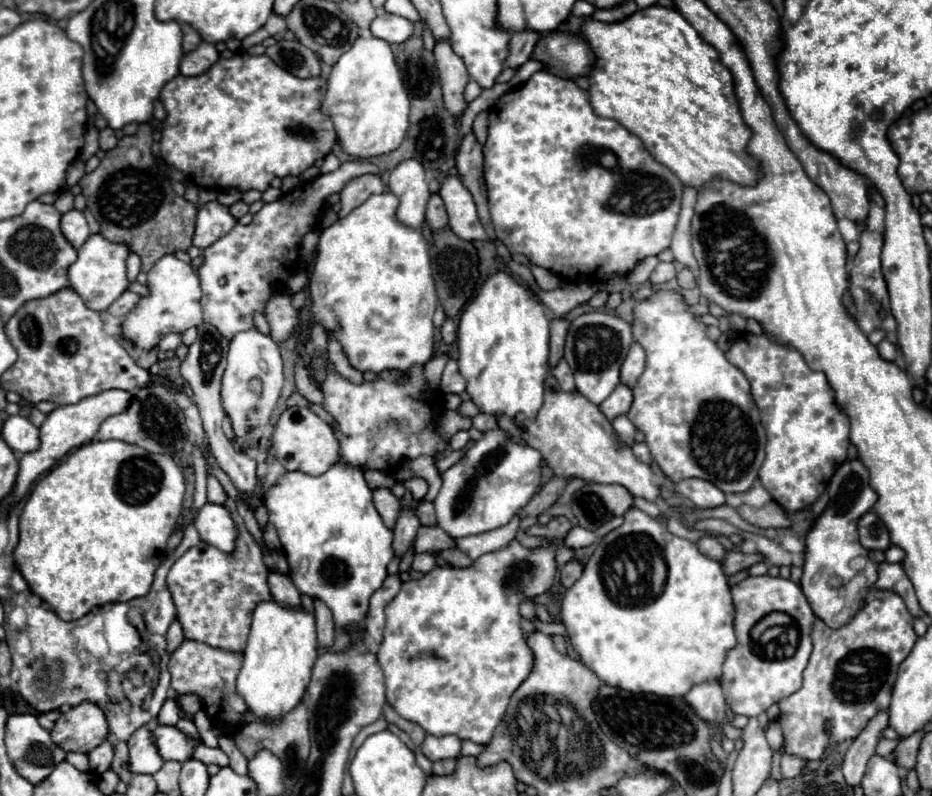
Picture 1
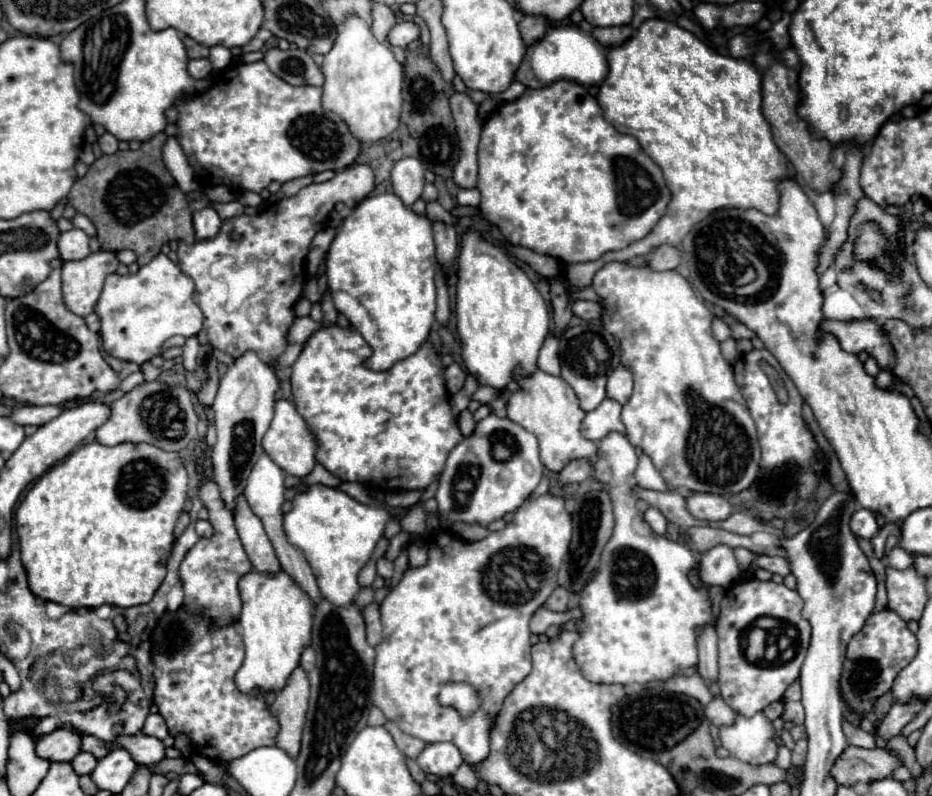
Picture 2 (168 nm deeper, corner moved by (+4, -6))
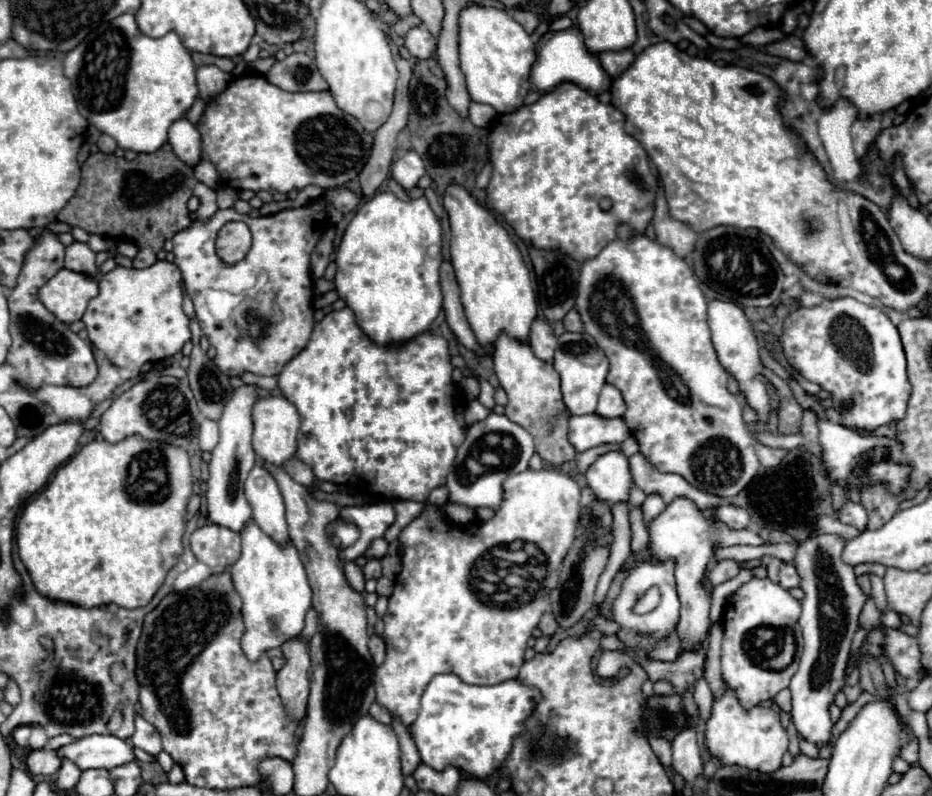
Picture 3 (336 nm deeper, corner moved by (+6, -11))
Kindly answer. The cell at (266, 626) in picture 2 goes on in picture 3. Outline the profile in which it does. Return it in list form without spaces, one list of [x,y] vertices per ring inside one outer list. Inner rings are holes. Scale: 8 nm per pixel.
[[[250,522],[242,530],[242,556],[228,570],[234,588],[242,598],[242,620],[246,626],[242,636],[242,650],[248,660],[256,662],[262,658],[262,654],[280,650],[288,640],[300,636],[306,612],[312,606],[312,590],[292,542],[278,546],[270,536],[262,534],[254,522]]]

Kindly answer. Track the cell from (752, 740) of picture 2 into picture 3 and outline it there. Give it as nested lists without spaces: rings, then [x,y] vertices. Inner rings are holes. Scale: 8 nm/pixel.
[[[726,690],[722,698],[714,700],[712,716],[706,722],[706,748],[710,756],[718,756],[722,764],[736,764],[760,772],[774,772],[782,766],[782,756],[788,750],[788,736],[780,726],[778,712],[764,706],[756,706],[746,712],[738,704],[736,696]]]

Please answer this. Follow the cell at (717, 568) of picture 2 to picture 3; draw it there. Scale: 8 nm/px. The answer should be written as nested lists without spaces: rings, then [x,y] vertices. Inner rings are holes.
[[[720,560],[720,562],[710,570],[708,582],[710,582],[712,586],[718,586],[718,584],[734,578],[734,576],[738,574],[738,568],[740,568],[740,566],[738,566],[738,562],[734,562],[734,560]]]

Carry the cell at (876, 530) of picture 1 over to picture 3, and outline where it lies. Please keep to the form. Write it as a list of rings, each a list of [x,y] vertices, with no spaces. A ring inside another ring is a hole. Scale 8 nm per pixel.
[[[848,500],[846,502],[846,506],[842,508],[842,512],[840,512],[840,522],[844,522],[844,524],[850,524],[850,526],[854,526],[854,528],[858,528],[860,532],[864,532],[866,530],[866,526],[868,526],[868,516],[866,516],[866,510],[860,506],[860,504],[854,504],[852,500]]]

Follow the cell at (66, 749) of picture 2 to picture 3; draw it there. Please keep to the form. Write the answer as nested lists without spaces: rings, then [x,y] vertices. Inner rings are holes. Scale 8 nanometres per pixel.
[[[32,750],[26,758],[26,766],[32,776],[54,776],[62,766],[62,758],[54,750]]]

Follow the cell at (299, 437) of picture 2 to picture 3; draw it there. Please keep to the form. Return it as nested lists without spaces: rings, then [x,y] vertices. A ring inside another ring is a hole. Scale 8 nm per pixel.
[[[272,396],[272,398],[260,398],[254,404],[252,410],[254,416],[254,436],[252,436],[252,446],[258,454],[258,458],[262,458],[264,462],[272,464],[272,466],[282,466],[286,460],[296,456],[296,434],[300,428],[300,418],[298,418],[298,410],[292,402],[288,402],[284,396]]]

